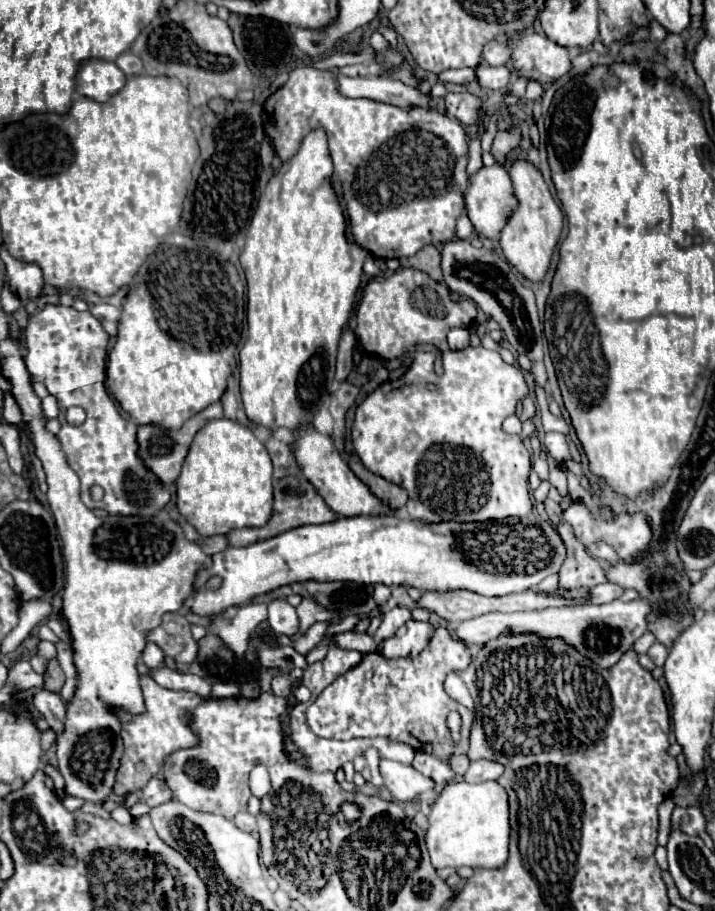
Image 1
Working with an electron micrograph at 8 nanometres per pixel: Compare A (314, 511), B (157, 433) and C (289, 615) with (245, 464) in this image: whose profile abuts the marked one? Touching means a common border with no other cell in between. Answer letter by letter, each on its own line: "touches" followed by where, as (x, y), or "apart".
A: touches (265, 523)
B: touches (191, 443)
C: apart

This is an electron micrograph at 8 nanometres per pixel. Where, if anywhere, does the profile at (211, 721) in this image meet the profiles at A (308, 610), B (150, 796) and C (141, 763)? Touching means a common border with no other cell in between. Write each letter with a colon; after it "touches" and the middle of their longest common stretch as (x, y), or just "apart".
A: apart
B: touches (167, 784)
C: touches (185, 747)

